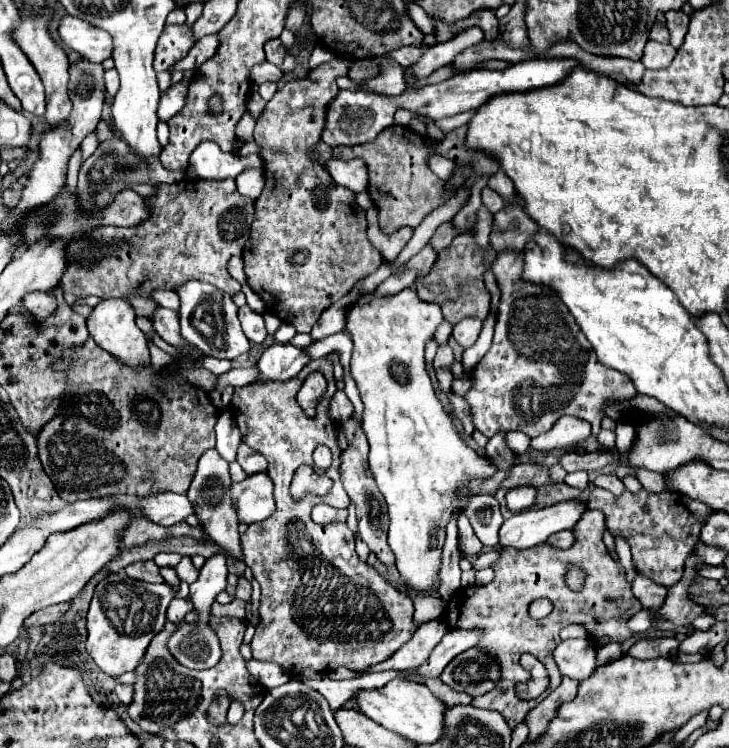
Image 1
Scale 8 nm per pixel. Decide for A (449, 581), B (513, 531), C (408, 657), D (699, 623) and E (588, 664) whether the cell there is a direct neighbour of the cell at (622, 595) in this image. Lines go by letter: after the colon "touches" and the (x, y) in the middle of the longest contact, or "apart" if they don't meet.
A: touches (455, 594)
B: touches (522, 548)
C: touches (445, 623)
D: apart
E: touches (554, 660)

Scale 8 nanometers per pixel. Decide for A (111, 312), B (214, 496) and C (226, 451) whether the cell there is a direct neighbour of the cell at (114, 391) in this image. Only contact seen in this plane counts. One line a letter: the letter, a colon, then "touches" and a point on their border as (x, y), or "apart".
A: touches (114, 357)
B: touches (197, 467)
C: touches (214, 430)

